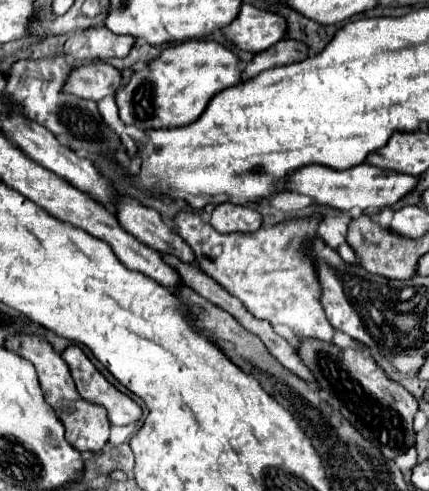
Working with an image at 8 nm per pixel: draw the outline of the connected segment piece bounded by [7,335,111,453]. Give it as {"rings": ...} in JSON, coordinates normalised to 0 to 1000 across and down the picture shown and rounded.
{"rings":[[[49,682],[49,686],[26,686],[16,695],[16,711],[21,715],[35,715],[40,723],[49,723],[54,731],[72,735],[86,752],[86,764],[91,764],[91,780],[96,780],[96,792],[105,800],[105,817],[124,829],[124,837],[133,841],[133,849],[142,853],[142,862],[152,866],[152,890],[161,898],[166,910],[175,910],[179,919],[189,923],[231,923],[240,914],[240,906],[249,902],[254,894],[254,853],[249,853],[249,841],[245,833],[235,833],[231,825],[217,825],[217,821],[203,821],[175,792],[175,780],[166,772],[166,760],[161,760],[161,747],[156,739],[142,731],[138,719],[124,715],[124,707],[82,686],[82,682]]]}

